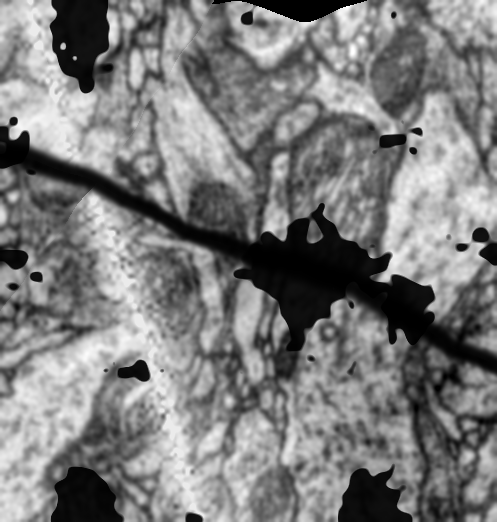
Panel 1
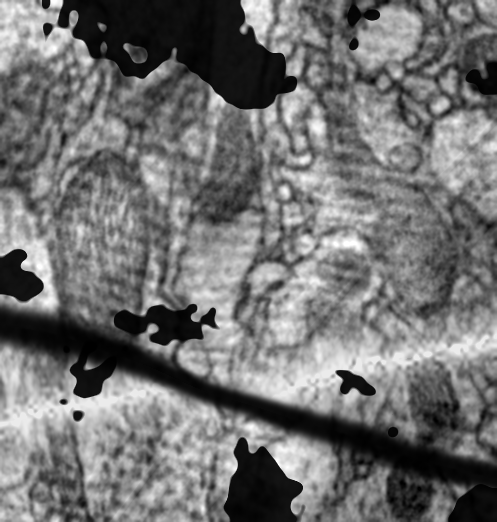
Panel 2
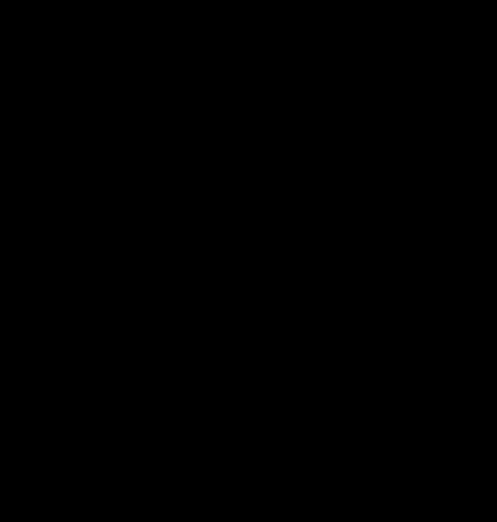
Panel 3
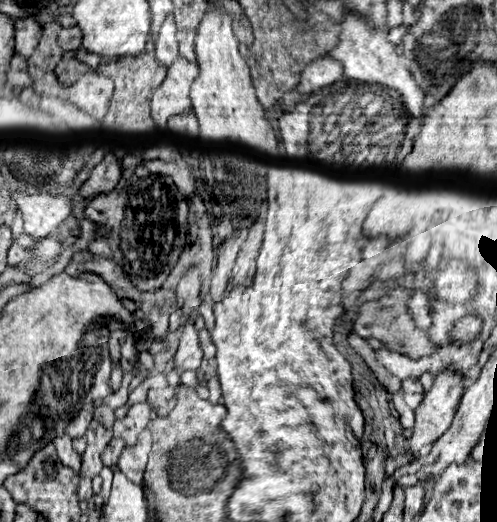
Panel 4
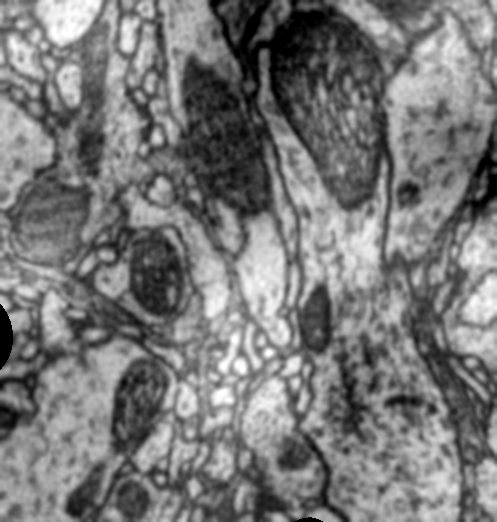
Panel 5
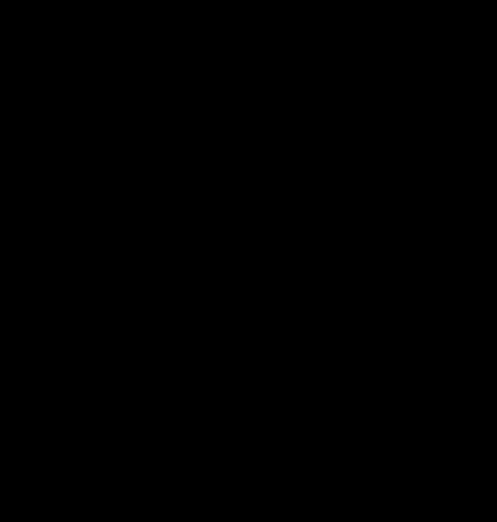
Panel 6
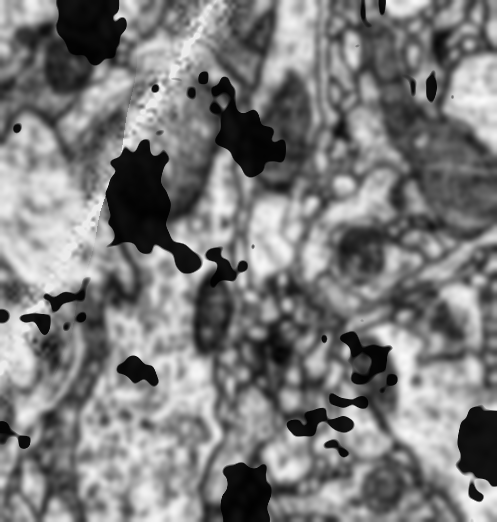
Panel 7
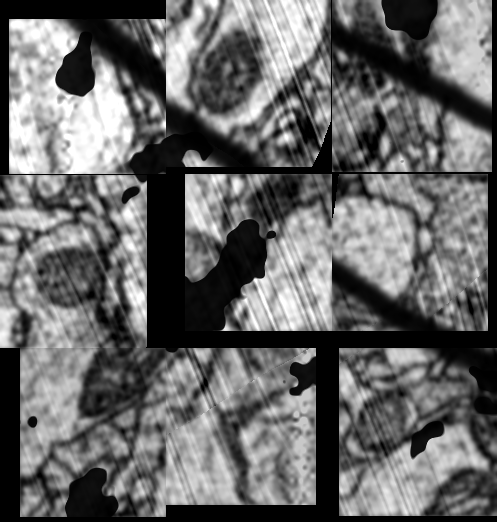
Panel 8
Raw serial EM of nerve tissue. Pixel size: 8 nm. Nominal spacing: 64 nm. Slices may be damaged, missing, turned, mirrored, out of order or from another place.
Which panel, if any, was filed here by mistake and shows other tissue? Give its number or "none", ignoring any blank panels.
none

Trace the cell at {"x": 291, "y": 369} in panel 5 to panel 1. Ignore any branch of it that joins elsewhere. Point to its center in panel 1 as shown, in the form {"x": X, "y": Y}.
{"x": 264, "y": 398}

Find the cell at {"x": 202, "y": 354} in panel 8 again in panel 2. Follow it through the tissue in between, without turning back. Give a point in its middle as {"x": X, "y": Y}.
{"x": 296, "y": 67}

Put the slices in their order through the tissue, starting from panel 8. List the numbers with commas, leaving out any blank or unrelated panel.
8, 4, 1, 5, 7, 2

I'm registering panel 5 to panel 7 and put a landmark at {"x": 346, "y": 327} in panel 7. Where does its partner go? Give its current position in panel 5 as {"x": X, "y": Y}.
{"x": 171, "y": 356}

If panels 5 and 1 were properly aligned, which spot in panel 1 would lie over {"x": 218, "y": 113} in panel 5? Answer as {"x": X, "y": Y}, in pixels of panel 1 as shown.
{"x": 222, "y": 209}

